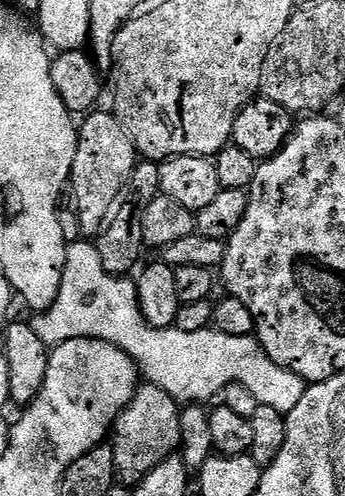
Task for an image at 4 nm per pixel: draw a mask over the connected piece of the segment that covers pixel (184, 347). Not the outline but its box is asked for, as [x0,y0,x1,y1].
[32,238,308,414]

